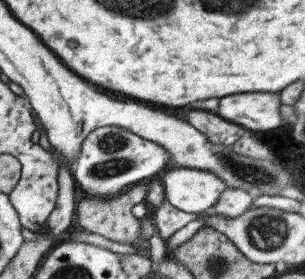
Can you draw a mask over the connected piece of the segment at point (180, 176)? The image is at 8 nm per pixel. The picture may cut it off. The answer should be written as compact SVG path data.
M170 167L170 171L161 174L161 178L165 200L178 210L182 210L182 212L196 215L211 211L218 198L220 198L220 193L224 192L224 189L228 187L226 183L220 180L218 176L212 174L212 172L204 172L204 170L188 167Z

